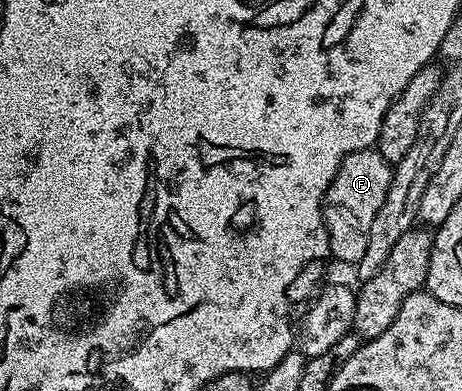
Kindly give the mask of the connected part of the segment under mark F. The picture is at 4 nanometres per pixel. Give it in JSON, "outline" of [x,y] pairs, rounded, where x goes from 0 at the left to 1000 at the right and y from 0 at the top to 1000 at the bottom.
{"outline":[[[812,379],[760,389],[760,399],[738,412],[736,430],[725,440],[725,460],[716,460],[703,512],[695,519],[695,550],[712,596],[712,647],[723,662],[729,657],[734,668],[755,675],[786,665],[786,645],[794,645],[794,614],[803,606],[803,573],[812,565],[820,532],[829,532],[838,512],[848,458],[851,425],[838,409],[829,409],[829,399]]]}

